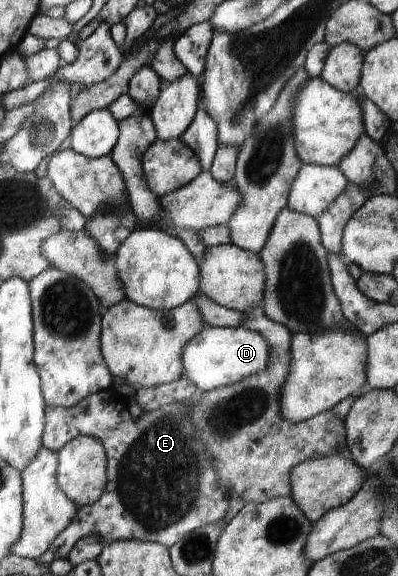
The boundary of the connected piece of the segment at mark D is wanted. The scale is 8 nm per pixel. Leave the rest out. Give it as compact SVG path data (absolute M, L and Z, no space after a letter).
M205 325L183 351L184 371L181 378L189 379L198 392L231 386L264 372L269 365L269 345L263 335L241 327L219 328Z

